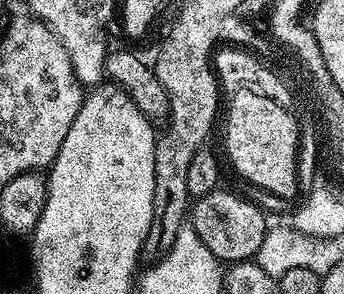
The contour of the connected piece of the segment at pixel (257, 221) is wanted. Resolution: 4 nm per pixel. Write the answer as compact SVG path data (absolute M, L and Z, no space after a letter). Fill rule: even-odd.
M215 189L212 193L193 200L188 211L189 226L196 229L200 241L204 241L204 245L208 245L208 249L212 249L212 253L223 264L233 265L253 260L262 247L268 222L256 204L222 190Z

